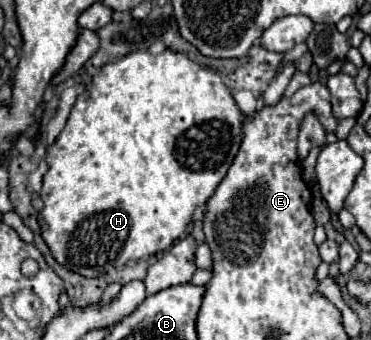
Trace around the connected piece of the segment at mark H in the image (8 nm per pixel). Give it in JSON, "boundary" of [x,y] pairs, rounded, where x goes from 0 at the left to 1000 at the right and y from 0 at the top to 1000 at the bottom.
{"boundary":[[[445,144],[429,162],[412,162],[402,150],[364,150],[342,168],[326,168],[315,185],[288,185],[267,209],[267,221],[251,226],[251,238],[229,256],[224,279],[208,285],[191,338],[181,350],[175,379],[154,403],[154,415],[127,438],[121,474],[132,479],[132,503],[116,521],[116,556],[105,568],[111,591],[121,597],[105,656],[121,715],[132,721],[143,756],[175,779],[191,797],[208,797],[229,815],[267,815],[283,797],[299,797],[305,785],[326,785],[353,762],[396,762],[407,750],[423,750],[461,726],[472,703],[482,703],[504,662],[515,656],[520,621],[531,603],[553,603],[569,579],[569,568],[585,556],[590,532],[601,532],[612,497],[623,491],[623,474],[633,468],[633,450],[644,444],[644,426],[655,415],[655,332],[639,315],[623,262],[601,244],[596,221],[563,197],[542,197],[531,179],[509,174],[504,156]]]}

